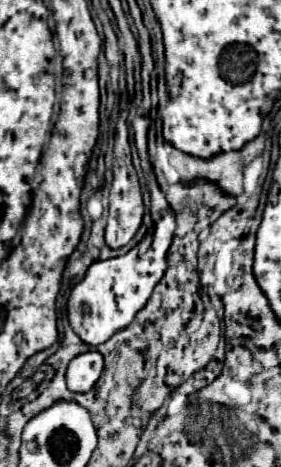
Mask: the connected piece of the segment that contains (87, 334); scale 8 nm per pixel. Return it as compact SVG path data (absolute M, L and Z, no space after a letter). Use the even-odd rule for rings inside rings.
M135 116L131 124L133 124L135 146L137 146L137 152L141 158L141 168L147 174L147 186L151 190L151 218L155 224L155 232L153 232L149 250L139 254L139 248L135 246L125 256L93 262L89 266L89 270L85 272L83 280L79 284L75 284L75 288L71 290L71 296L67 300L67 318L69 318L73 332L89 346L99 346L99 344L107 342L115 332L129 326L131 320L135 318L135 314L145 306L155 284L163 278L163 274L167 270L167 248L169 248L173 232L175 232L173 210L167 204L167 198L163 196L163 192L157 184L157 178L153 174L153 168L149 164L147 130L149 130L151 120L147 116Z

